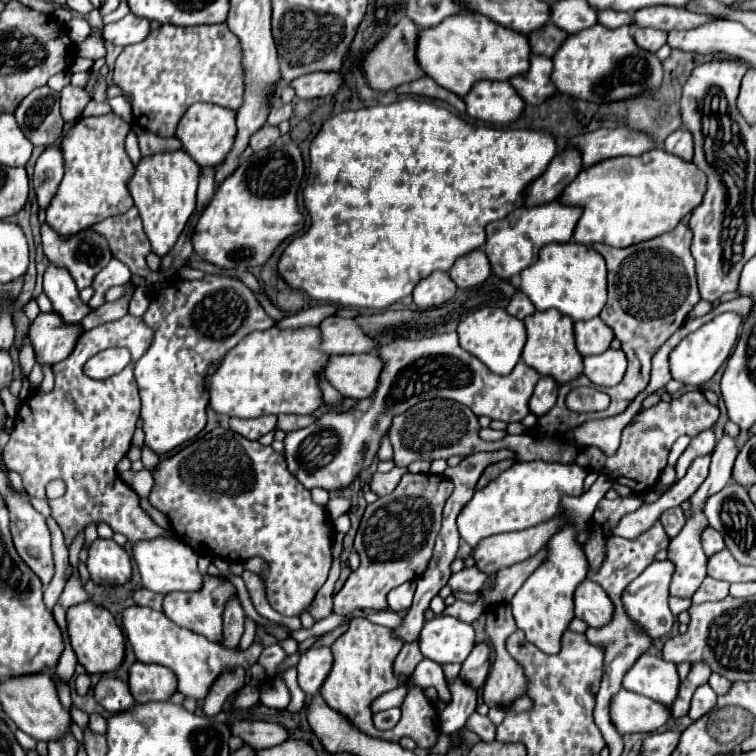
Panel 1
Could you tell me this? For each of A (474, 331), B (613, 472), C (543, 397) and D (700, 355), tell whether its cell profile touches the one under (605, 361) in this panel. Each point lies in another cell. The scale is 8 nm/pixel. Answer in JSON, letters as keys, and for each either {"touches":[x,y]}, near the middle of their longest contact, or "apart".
{"A":"apart","B":"apart","C":"apart","D":"apart"}

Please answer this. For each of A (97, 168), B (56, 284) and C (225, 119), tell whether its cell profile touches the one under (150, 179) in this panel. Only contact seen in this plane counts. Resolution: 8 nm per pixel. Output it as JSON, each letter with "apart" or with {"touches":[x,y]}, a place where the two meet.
{"A":{"touches":[128,186]},"B":"apart","C":{"touches":[191,157]}}

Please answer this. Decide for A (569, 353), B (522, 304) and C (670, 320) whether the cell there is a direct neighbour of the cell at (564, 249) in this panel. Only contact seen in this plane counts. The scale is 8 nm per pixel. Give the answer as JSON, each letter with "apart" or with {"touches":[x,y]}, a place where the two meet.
{"A":{"touches":[558,312]},"B":{"touches":[528,299]},"C":{"touches":[606,276]}}

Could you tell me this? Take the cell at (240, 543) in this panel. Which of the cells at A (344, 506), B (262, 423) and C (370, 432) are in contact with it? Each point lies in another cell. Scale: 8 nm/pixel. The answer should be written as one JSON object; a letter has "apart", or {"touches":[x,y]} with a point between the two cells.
{"A":{"touches":[327,514]},"B":{"touches":[243,436]},"C":{"touches":[293,474]}}

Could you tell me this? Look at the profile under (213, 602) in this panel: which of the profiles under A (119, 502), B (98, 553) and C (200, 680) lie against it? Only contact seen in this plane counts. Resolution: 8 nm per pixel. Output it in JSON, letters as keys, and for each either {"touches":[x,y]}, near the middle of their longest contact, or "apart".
{"A":"apart","B":"apart","C":{"touches":[189,629]}}

